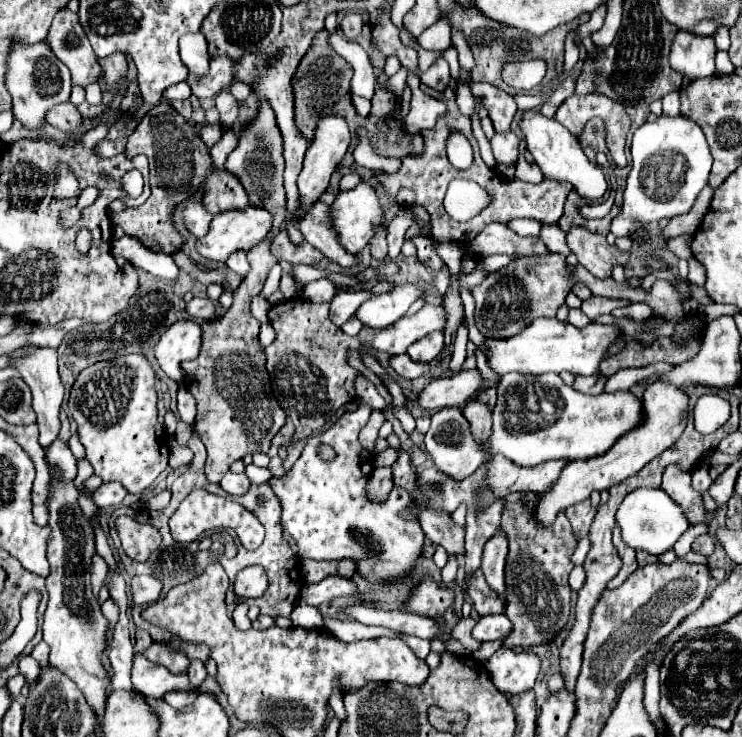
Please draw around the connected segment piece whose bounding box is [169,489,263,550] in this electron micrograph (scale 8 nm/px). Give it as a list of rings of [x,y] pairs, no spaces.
[[[195,489],[189,493],[189,497],[179,505],[179,509],[169,519],[169,527],[171,527],[173,539],[179,543],[191,543],[199,535],[203,535],[203,531],[207,531],[211,527],[231,527],[241,544],[245,545],[247,549],[254,550],[263,543],[263,525],[257,521],[257,517],[253,517],[253,513],[249,513],[239,503],[233,503],[225,497],[213,495],[203,489]]]

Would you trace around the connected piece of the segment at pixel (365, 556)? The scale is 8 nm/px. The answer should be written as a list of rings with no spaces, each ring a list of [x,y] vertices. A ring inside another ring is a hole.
[[[359,405],[355,411],[341,415],[333,427],[329,427],[327,431],[313,435],[307,439],[307,445],[301,453],[301,457],[297,459],[297,463],[293,465],[293,469],[281,477],[273,477],[269,479],[269,483],[273,485],[273,491],[279,495],[281,507],[283,507],[283,529],[295,539],[297,543],[297,555],[299,559],[355,559],[357,567],[361,569],[363,575],[367,575],[371,581],[387,581],[391,577],[399,577],[403,573],[407,573],[413,565],[415,559],[421,555],[423,551],[423,529],[419,525],[419,521],[415,519],[407,519],[405,511],[407,507],[411,507],[411,495],[407,491],[403,491],[401,487],[393,487],[387,503],[379,505],[379,503],[371,503],[365,497],[365,485],[367,479],[373,471],[373,455],[371,453],[363,453],[357,435],[361,431],[361,427],[367,423],[371,415],[371,407],[367,405]],[[321,443],[327,443],[335,449],[337,459],[335,461],[321,461],[317,455],[317,447]]]

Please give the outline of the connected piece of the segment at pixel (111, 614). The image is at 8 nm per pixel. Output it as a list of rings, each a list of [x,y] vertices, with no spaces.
[[[107,599],[105,603],[101,603],[101,609],[103,609],[103,615],[109,619],[109,633],[107,633],[107,639],[111,641],[111,635],[113,635],[113,627],[115,627],[115,619],[117,619],[115,603],[111,603],[111,599]]]

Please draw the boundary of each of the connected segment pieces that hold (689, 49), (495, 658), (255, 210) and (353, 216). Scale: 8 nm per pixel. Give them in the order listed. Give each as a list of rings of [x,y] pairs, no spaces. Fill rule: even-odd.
[[[679,31],[671,45],[671,67],[689,81],[715,75],[715,43],[713,39],[695,37],[687,31]]]
[[[502,647],[486,661],[485,668],[499,691],[523,695],[533,689],[539,673],[539,657],[527,651],[515,653]]]
[[[247,205],[245,209],[223,211],[213,217],[209,233],[203,239],[197,239],[197,251],[207,259],[225,261],[237,249],[249,251],[251,247],[255,247],[269,233],[271,223],[273,223],[273,215],[267,209],[257,207],[257,205]]]
[[[361,181],[357,187],[349,191],[341,191],[335,203],[331,205],[331,215],[333,215],[335,229],[339,231],[339,241],[343,241],[343,247],[349,253],[361,253],[369,243],[369,239],[377,233],[377,229],[385,225],[385,213],[383,207],[379,205],[377,189],[369,181]]]

